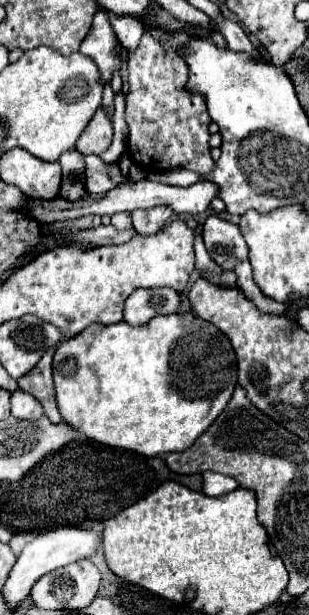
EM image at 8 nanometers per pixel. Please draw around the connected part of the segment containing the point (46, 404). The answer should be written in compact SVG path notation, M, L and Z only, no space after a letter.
M56 347L50 349L50 353L42 355L42 361L38 361L38 365L20 377L18 385L22 391L30 393L32 397L38 397L38 401L44 407L44 415L52 421L52 423L60 423L60 411L56 407L56 397L54 397L54 385L52 385L52 355L54 355Z

